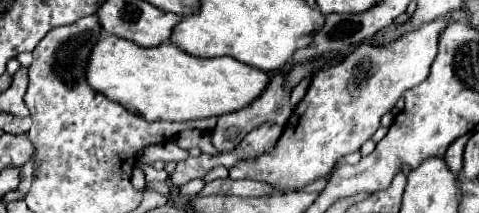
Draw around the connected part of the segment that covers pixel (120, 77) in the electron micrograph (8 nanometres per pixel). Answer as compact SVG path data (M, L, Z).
M105 35L93 47L87 81L95 91L105 93L147 121L185 121L221 117L249 107L267 89L269 75L229 57L193 57L169 41L147 49L133 41Z

